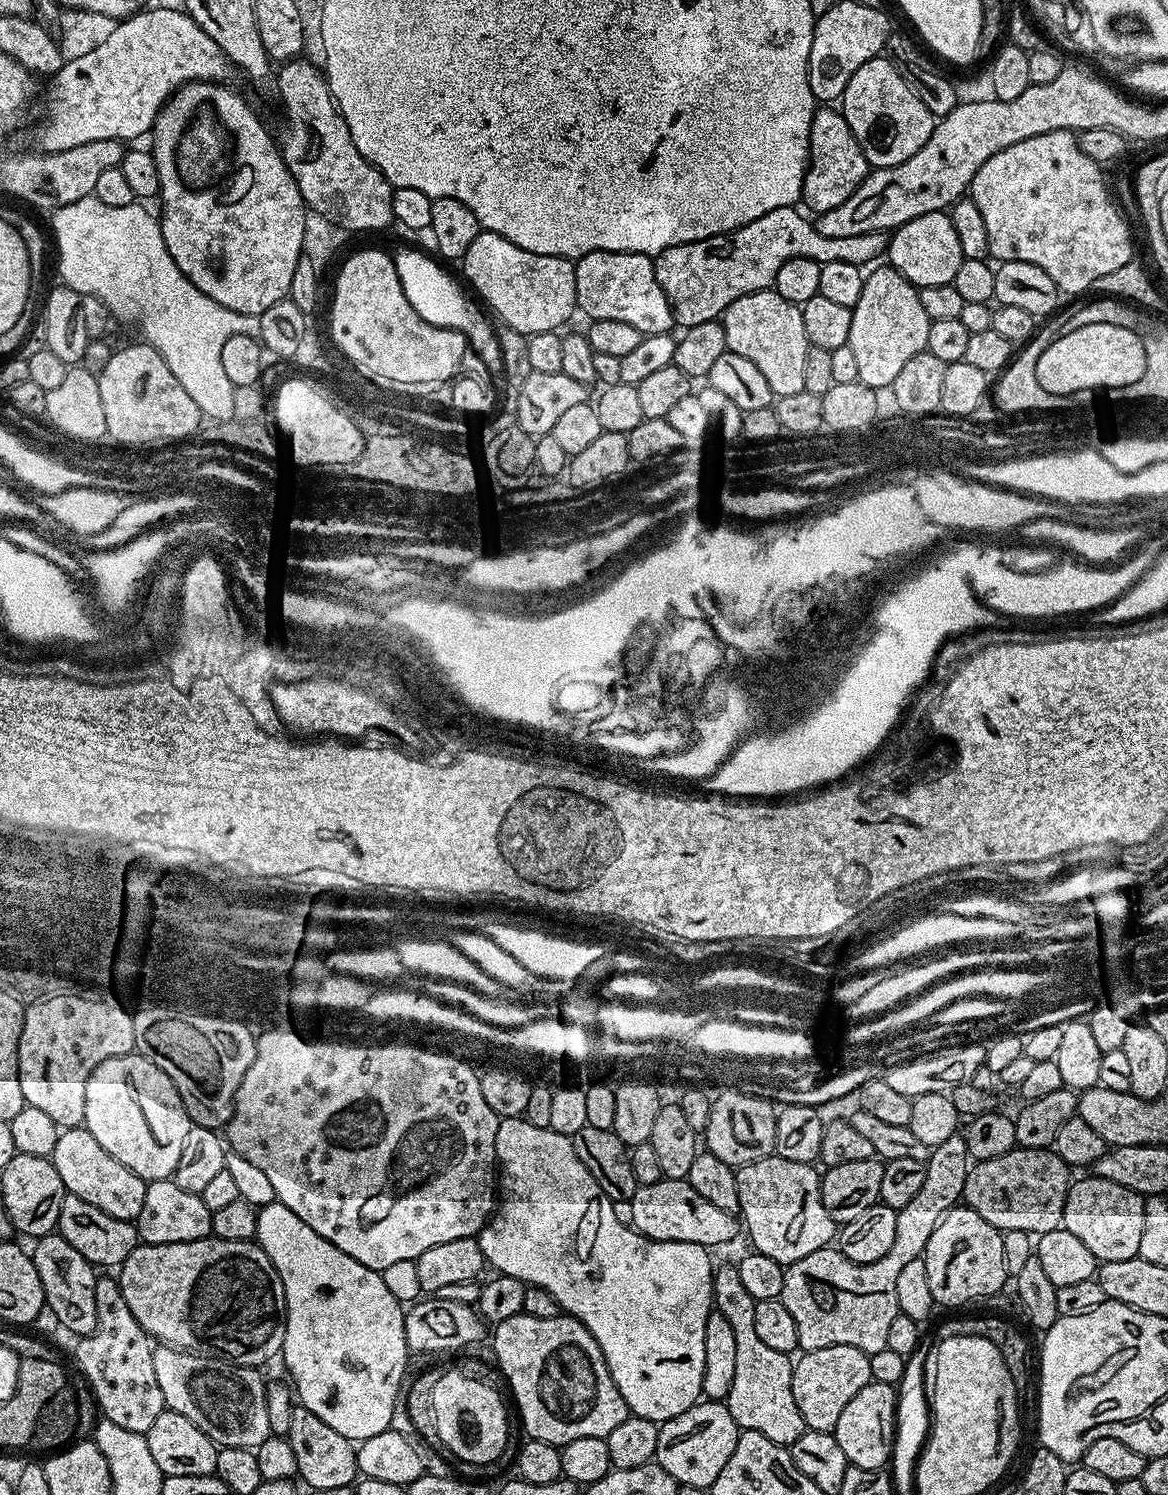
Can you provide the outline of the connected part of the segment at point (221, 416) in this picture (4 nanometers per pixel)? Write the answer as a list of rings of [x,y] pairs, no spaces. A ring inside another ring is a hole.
[[[90,195],[55,209],[51,216],[58,246],[61,283],[81,296],[88,294],[102,300],[113,319],[138,324],[145,335],[145,341],[162,353],[171,373],[194,398],[201,413],[215,423],[233,420],[233,394],[236,387],[228,380],[222,366],[222,348],[230,336],[244,334],[259,337],[260,317],[231,311],[198,290],[198,286],[194,286],[194,282],[190,282],[190,278],[186,278],[186,274],[178,270],[174,258],[170,258],[170,250],[166,250],[166,242],[162,238],[159,219],[153,213],[151,216],[143,207],[147,208],[140,202],[130,206],[107,206],[106,203],[99,202],[96,196]]]

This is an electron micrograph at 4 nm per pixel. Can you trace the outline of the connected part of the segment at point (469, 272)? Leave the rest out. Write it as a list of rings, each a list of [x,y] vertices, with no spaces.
[[[482,230],[478,238],[474,238],[470,250],[466,250],[462,267],[463,279],[472,283],[471,291],[489,309],[492,307],[493,313],[504,319],[513,331],[523,333],[525,337],[563,329],[572,312],[577,311],[574,290],[576,266],[569,257],[534,254],[530,250],[522,250],[522,246],[514,246],[514,242],[498,234]]]

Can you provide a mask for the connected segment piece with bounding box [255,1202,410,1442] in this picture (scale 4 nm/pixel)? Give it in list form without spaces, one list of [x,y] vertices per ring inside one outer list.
[[[268,1204],[257,1211],[256,1217],[255,1243],[268,1255],[270,1262],[274,1262],[274,1270],[278,1270],[278,1278],[282,1278],[288,1311],[282,1361],[292,1375],[290,1384],[299,1403],[318,1414],[326,1426],[334,1426],[338,1434],[353,1442],[389,1431],[394,1398],[400,1384],[405,1383],[404,1371],[410,1359],[404,1329],[405,1305],[390,1294],[377,1269],[362,1266],[362,1262],[338,1250],[338,1246],[322,1238],[322,1234],[310,1230],[310,1226],[285,1204]]]

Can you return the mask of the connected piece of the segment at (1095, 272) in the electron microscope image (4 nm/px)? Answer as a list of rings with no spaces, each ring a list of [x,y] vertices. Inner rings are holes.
[[[1072,130],[1038,134],[994,154],[978,170],[970,189],[970,199],[978,202],[978,210],[982,210],[986,222],[986,234],[990,234],[989,257],[996,262],[1034,262],[1034,266],[1054,278],[1054,286],[1065,297],[1083,297],[1083,292],[1095,286],[1098,278],[1126,266],[1134,258],[1132,232],[1123,214],[1116,209],[1100,172],[1103,172],[1101,165],[1083,152],[1077,133]]]

